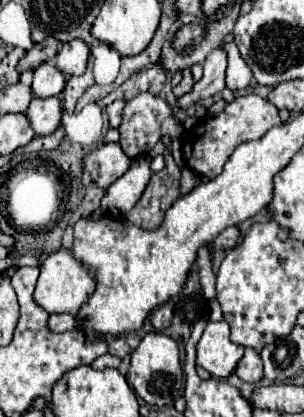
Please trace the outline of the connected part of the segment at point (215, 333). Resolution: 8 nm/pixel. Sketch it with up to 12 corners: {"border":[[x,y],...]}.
{"border":[[207,322],[197,364],[213,378],[235,372],[243,346],[229,340],[229,324]]}

